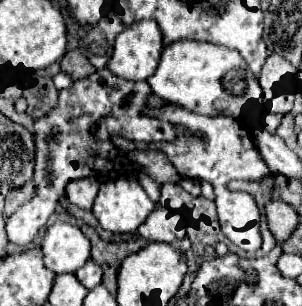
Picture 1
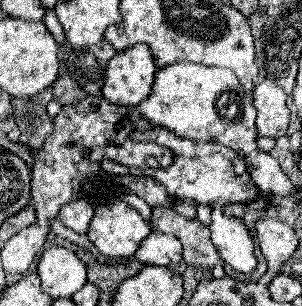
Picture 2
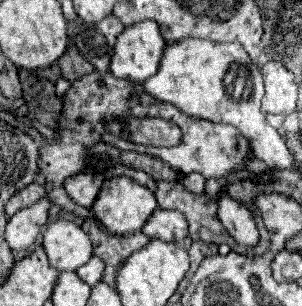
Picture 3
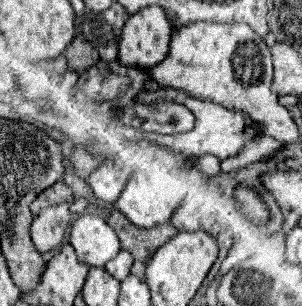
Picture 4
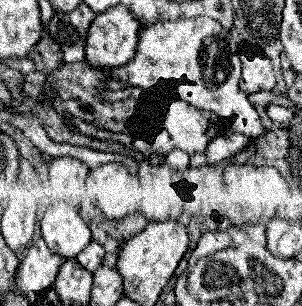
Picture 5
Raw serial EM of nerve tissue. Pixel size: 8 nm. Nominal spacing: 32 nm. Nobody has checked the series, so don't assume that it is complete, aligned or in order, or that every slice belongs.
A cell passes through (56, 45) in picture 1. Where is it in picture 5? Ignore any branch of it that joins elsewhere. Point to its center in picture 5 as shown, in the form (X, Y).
(3, 16)

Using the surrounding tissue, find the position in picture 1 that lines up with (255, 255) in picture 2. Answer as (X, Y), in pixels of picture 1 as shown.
(260, 232)

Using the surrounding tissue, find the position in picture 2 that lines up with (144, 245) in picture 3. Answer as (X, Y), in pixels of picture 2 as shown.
(139, 269)

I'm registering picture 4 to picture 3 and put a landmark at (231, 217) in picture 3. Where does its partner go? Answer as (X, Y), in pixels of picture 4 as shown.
(245, 200)

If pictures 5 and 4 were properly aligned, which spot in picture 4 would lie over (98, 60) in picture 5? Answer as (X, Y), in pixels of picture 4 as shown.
(131, 61)

